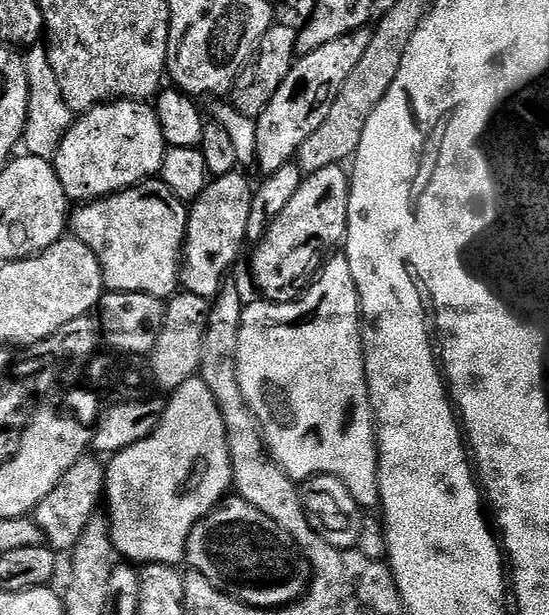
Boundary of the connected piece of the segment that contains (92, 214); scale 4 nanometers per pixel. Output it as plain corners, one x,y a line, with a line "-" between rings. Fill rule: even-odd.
147,180
131,190
110,194
94,202
79,205
78,210
69,215
68,226
73,237
80,239
100,260
102,284
107,291
140,292
163,300
179,293
180,263
182,248
186,245
187,203
181,202
161,180

